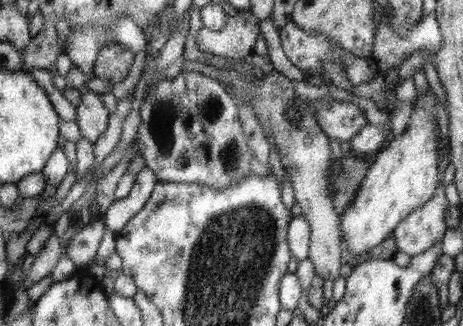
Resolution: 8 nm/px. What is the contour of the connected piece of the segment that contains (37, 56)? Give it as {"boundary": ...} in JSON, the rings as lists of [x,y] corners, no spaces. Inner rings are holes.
{"boundary":[[[44,21],[42,30],[20,52],[25,62],[25,70],[49,70],[55,66],[56,58],[64,52],[55,25]]]}

